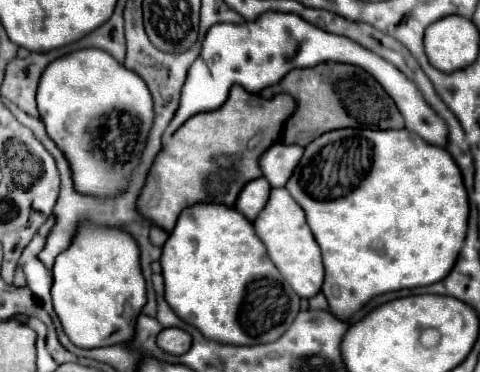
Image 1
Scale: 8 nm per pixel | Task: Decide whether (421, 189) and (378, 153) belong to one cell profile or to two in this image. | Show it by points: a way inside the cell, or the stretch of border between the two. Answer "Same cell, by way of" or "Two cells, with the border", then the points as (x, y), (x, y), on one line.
Same cell, by way of (398, 173)

